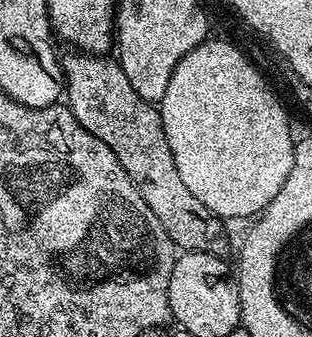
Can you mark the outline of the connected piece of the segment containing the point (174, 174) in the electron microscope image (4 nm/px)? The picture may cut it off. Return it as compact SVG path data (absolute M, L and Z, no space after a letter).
M71 51L68 57L62 58L61 68L65 78L67 108L77 123L89 131L89 135L97 135L97 139L101 139L101 143L117 155L117 163L125 167L141 199L149 203L149 211L157 215L161 227L165 227L176 248L182 252L222 256L229 247L224 222L209 211L209 207L205 207L205 203L201 203L189 187L185 187L181 174L177 172L177 163L173 163L173 151L169 151L162 112L133 91L133 83L129 83L118 60L107 55Z

